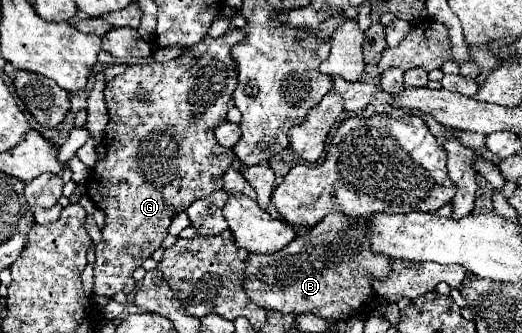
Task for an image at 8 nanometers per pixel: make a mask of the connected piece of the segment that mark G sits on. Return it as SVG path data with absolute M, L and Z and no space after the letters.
M232 29L220 37L204 37L204 41L200 41L198 45L192 45L192 47L186 47L184 53L168 63L144 63L144 65L130 65L126 67L124 75L120 75L118 79L114 79L112 83L106 85L106 91L104 91L104 97L106 97L106 103L108 103L108 113L110 113L110 121L106 125L106 131L104 131L104 147L106 147L106 159L102 163L96 163L94 169L90 171L88 179L86 179L86 189L88 189L88 195L90 199L94 201L94 205L104 211L106 215L106 227L102 229L102 243L96 245L96 263L94 263L94 293L96 295L106 295L106 297L112 297L114 293L118 291L124 291L124 293L130 293L134 291L136 283L132 279L132 271L138 269L144 259L148 259L162 243L162 239L168 235L166 229L170 225L170 221L186 211L190 207L192 201L196 199L206 199L210 197L214 191L220 191L222 189L222 177L226 173L226 169L232 165L232 159L234 159L234 153L230 147L222 147L216 137L214 137L214 129L216 125L220 125L220 121L226 119L226 113L228 109L234 105L234 91L236 91L236 85L238 85L238 69L236 69L236 61L232 57L232 47L238 45L240 41L244 41L246 33L244 29Z

